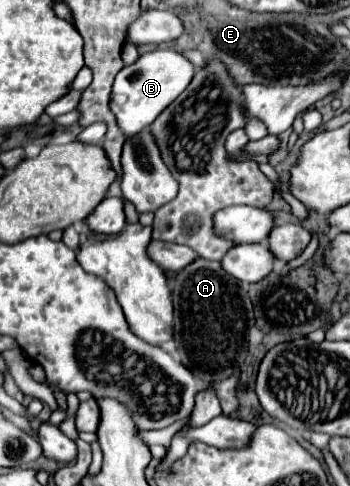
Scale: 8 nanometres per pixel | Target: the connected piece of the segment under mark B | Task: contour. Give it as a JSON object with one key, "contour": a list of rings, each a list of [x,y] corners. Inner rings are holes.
{"contour":[[[156,49],[140,55],[132,65],[126,65],[116,75],[110,101],[110,109],[118,119],[120,131],[126,137],[134,137],[148,127],[150,121],[154,121],[154,117],[158,117],[158,113],[162,113],[162,109],[166,109],[166,105],[170,105],[188,87],[194,71],[194,65],[174,49]]]}

